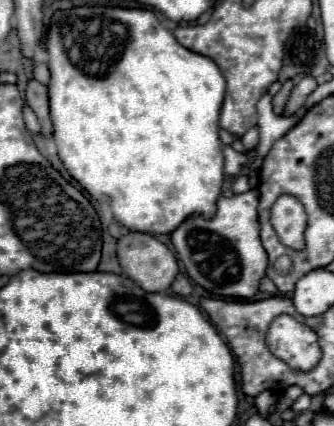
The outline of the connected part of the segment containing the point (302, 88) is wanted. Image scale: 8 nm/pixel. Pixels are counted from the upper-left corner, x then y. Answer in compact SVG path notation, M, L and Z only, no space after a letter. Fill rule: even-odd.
M305 76L299 84L295 84L295 88L293 88L293 92L291 92L291 96L289 96L287 104L285 104L283 116L293 116L299 108L303 108L307 96L309 96L315 88L317 88L317 84L315 84L315 80L313 80L311 76Z

